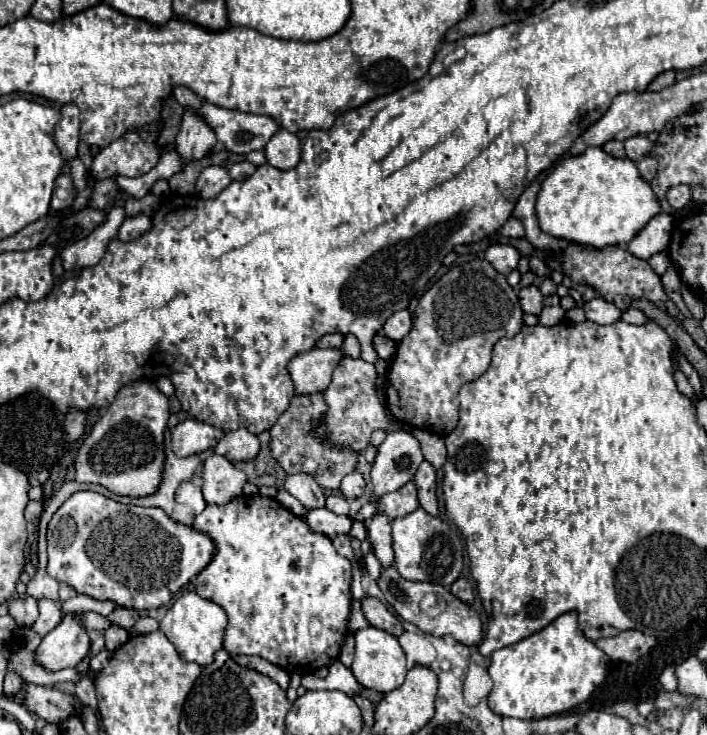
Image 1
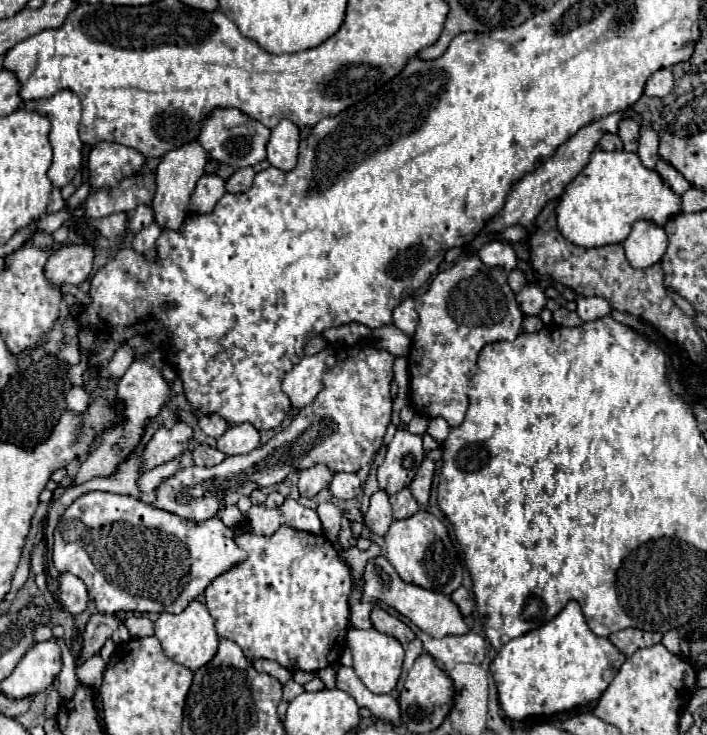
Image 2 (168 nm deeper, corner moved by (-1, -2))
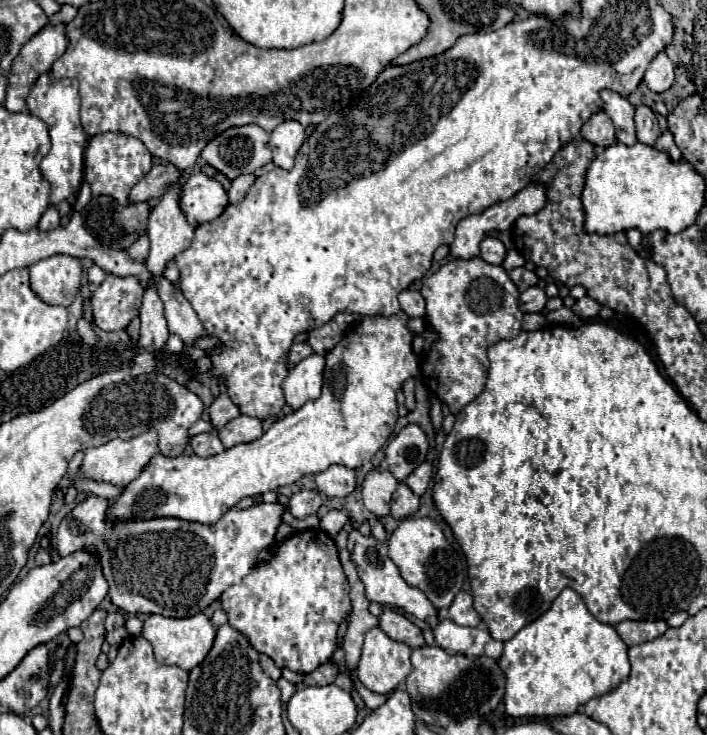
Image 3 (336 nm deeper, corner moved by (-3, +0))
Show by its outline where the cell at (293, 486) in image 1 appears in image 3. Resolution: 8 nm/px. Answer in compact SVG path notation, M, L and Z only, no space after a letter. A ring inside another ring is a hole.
M356 529L350 531L348 551L350 551L352 561L354 561L354 565L358 567L360 579L362 579L362 583L364 583L364 587L366 587L366 597L368 597L368 601L376 601L376 603L380 603L380 605L392 605L392 607L404 609L404 611L416 615L418 619L428 619L430 625L436 625L436 623L438 623L438 619L436 619L436 613L438 613L438 611L436 611L434 605L424 597L424 593L420 593L420 589L408 585L408 583L402 579L398 567L396 567L394 561L388 557L386 549L388 549L388 545L376 541L372 535L364 537L364 535L362 535L360 531L356 531Z

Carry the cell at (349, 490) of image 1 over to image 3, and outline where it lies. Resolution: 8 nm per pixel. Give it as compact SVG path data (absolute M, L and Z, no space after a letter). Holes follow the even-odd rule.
M332 465L326 471L318 473L314 477L316 487L320 493L328 497L346 497L354 491L356 487L356 475L352 469L342 467L342 465Z

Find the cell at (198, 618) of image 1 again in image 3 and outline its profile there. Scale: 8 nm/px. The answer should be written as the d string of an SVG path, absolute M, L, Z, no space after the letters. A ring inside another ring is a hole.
M202 613L186 619L150 615L144 621L142 637L146 637L154 647L154 657L160 665L178 665L184 671L192 671L196 665L200 665L200 661L204 661L206 653L210 651L216 637L216 627Z

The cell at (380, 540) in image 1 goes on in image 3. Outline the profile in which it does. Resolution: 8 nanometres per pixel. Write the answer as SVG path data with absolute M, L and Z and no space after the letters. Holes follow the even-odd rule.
M370 469L362 483L362 501L378 517L390 513L392 493L398 487L398 479L388 469Z

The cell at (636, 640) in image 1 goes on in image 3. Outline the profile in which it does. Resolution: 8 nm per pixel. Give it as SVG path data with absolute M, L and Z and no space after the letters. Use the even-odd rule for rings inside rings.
M620 621L616 625L618 635L628 647L644 641L652 641L660 637L666 629L668 629L666 621Z

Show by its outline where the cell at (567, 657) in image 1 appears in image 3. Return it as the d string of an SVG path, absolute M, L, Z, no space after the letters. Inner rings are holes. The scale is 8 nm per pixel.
M564 589L550 609L536 621L522 627L510 641L504 643L500 667L506 673L504 705L510 717L556 717L572 715L580 705L594 697L602 697L616 689L630 675L628 647L612 625L600 623L584 605L582 597L574 589Z

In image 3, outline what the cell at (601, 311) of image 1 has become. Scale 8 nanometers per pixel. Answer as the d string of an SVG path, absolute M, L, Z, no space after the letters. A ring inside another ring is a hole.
M582 297L582 299L578 299L578 301L574 303L572 311L574 311L580 319L592 319L592 317L598 315L600 305L598 305L596 301L592 301L590 297Z

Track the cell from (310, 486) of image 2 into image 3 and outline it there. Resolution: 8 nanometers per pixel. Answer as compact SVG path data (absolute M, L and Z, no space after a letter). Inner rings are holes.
M302 491L302 493L296 493L292 495L290 499L290 513L296 517L296 519L306 519L308 515L316 515L316 511L320 509L320 495L314 493L314 491Z

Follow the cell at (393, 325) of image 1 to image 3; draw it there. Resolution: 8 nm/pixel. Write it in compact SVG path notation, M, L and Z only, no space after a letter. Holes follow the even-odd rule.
M404 289L398 297L400 307L404 313L408 313L410 317L424 317L426 313L426 305L424 305L424 297L418 291L412 289Z

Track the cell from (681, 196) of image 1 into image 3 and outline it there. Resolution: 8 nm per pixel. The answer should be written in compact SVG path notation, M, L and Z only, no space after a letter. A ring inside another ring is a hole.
M664 131L658 139L656 139L656 143L654 143L654 147L658 149L658 151L664 151L664 153L668 153L674 161L680 161L680 149L676 147L676 143L674 143L674 137L672 137L672 133L670 131Z

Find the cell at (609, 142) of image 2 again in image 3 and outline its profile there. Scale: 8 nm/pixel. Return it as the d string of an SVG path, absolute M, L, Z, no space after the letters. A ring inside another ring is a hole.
M596 111L580 129L582 137L598 147L610 147L616 143L616 131L610 117L604 111Z

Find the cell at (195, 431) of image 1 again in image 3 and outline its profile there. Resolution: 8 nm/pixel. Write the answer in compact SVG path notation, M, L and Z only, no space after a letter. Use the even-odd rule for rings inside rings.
M152 431L140 433L132 439L112 439L100 447L84 449L84 461L80 465L80 471L84 473L86 479L124 487L124 485L128 485L128 481L136 479L136 473L140 473L140 469L144 469L144 461L148 461L148 457L152 457L156 453L158 453L156 433L152 433Z

